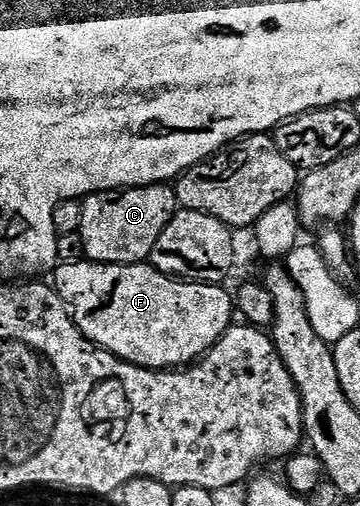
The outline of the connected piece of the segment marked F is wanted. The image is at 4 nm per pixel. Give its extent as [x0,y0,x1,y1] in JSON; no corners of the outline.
[55,260,234,369]

